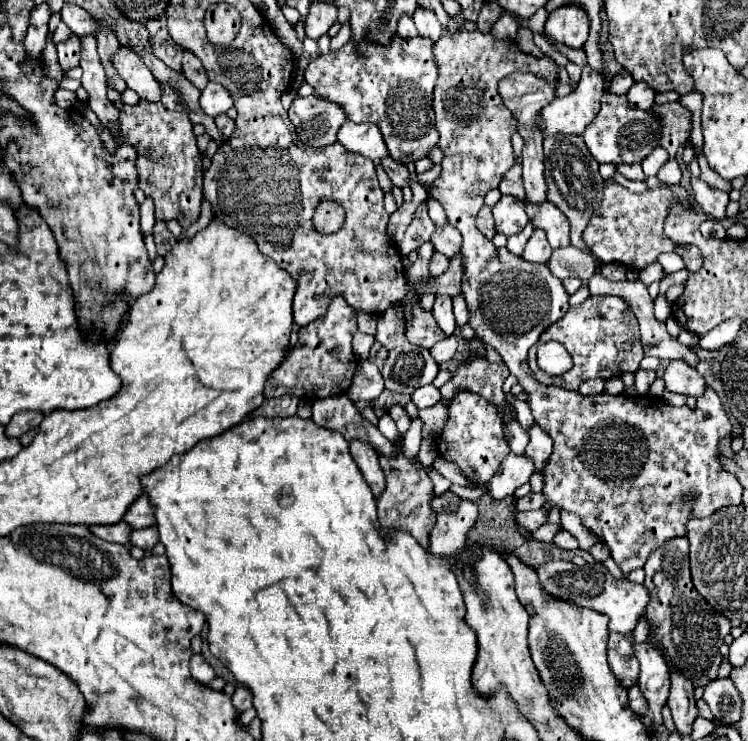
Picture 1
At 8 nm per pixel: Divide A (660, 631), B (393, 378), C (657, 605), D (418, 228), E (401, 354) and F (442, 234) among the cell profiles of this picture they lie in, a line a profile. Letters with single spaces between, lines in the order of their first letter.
A C
B E
D
F

